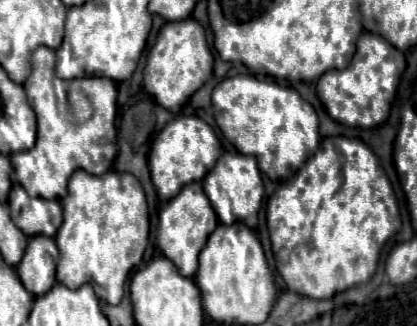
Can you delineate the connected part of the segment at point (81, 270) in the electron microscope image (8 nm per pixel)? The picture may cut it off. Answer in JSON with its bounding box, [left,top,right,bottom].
[56,169,148,305]

